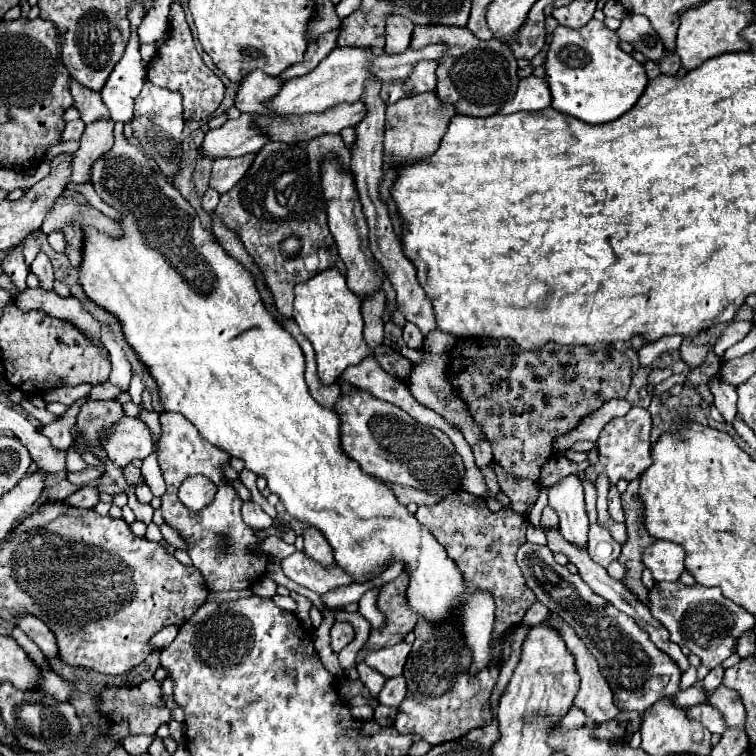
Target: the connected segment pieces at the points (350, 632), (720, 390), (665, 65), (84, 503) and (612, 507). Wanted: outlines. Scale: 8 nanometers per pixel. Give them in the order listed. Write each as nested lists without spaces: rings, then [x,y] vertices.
[[[336,622],[330,630],[330,636],[332,636],[334,652],[340,652],[344,646],[348,646],[354,640],[354,628],[348,622]]]
[[[710,378],[708,388],[714,394],[714,406],[720,410],[724,420],[732,424],[736,416],[736,386],[724,382],[722,378]]]
[[[668,54],[668,56],[664,56],[662,60],[660,60],[660,72],[662,74],[670,74],[670,76],[674,76],[678,70],[680,70],[680,58],[676,56],[676,54]]]
[[[84,486],[78,492],[74,492],[72,496],[68,496],[64,502],[76,508],[94,508],[98,504],[98,490],[92,486]]]
[[[611,485],[608,490],[608,511],[615,522],[625,521],[620,493],[615,485]]]

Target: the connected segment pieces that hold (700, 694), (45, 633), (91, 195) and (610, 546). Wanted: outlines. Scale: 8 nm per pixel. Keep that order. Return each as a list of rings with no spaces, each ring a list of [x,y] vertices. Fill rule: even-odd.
[[[694,684],[694,686],[690,686],[690,688],[686,688],[686,690],[682,690],[680,694],[676,694],[674,696],[674,702],[680,706],[686,706],[686,708],[690,708],[690,706],[694,706],[694,704],[702,704],[702,702],[706,702],[706,694],[704,694],[704,690],[702,690],[702,686],[698,684]]]
[[[24,616],[20,622],[18,622],[18,628],[38,644],[38,648],[44,652],[44,656],[48,658],[56,658],[58,656],[58,644],[56,644],[56,638],[52,636],[52,630],[42,624],[38,618],[32,618],[32,616]]]
[[[89,182],[84,184],[69,184],[67,185],[67,188],[81,193],[85,197],[88,204],[102,212],[104,215],[116,221],[122,218],[122,215],[117,210],[101,200]]]
[[[598,524],[590,526],[588,554],[596,564],[606,568],[612,560],[616,560],[620,556],[620,548],[622,546],[610,536],[610,532],[606,528],[600,528]]]

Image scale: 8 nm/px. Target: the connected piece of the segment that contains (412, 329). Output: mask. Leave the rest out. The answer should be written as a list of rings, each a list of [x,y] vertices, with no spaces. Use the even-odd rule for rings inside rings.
[[[406,322],[406,326],[404,326],[404,342],[406,342],[410,348],[422,350],[422,340],[424,340],[424,336],[420,334],[420,330],[418,330],[414,324]]]

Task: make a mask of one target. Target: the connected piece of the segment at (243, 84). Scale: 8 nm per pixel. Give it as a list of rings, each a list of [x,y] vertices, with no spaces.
[[[260,70],[248,72],[248,76],[244,76],[244,80],[240,80],[238,84],[234,106],[240,112],[264,112],[262,102],[272,98],[280,90],[280,84],[282,82],[278,78],[266,76]]]

